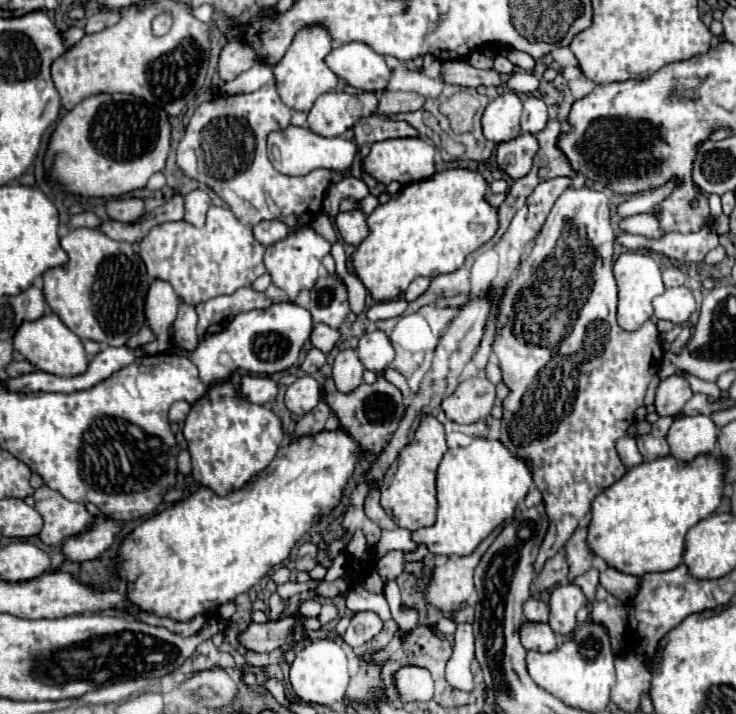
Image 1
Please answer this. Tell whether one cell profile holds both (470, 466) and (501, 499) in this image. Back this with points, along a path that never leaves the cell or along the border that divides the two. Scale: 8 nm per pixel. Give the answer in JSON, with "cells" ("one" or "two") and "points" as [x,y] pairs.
{"cells":"one","points":[[481,484],[494,492]]}

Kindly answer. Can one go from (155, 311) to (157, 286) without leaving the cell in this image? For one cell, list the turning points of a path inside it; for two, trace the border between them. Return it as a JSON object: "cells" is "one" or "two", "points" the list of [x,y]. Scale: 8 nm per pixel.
{"cells":"one","points":[[160,299]]}

